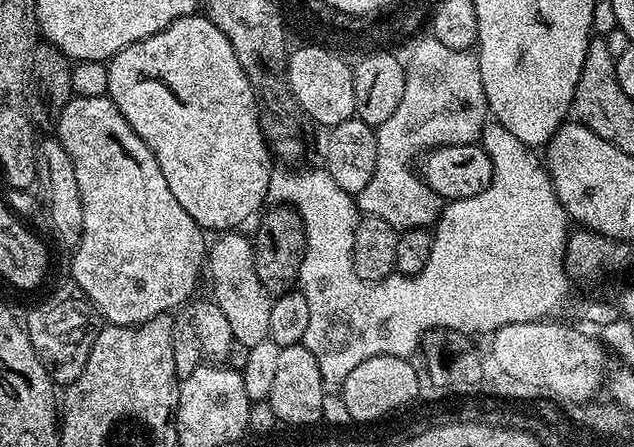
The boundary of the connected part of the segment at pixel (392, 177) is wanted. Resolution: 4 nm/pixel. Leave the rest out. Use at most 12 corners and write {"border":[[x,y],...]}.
{"border":[[479,58],[411,73],[375,128],[355,196],[391,227],[431,228],[442,200],[414,164],[479,140],[490,119]]}

